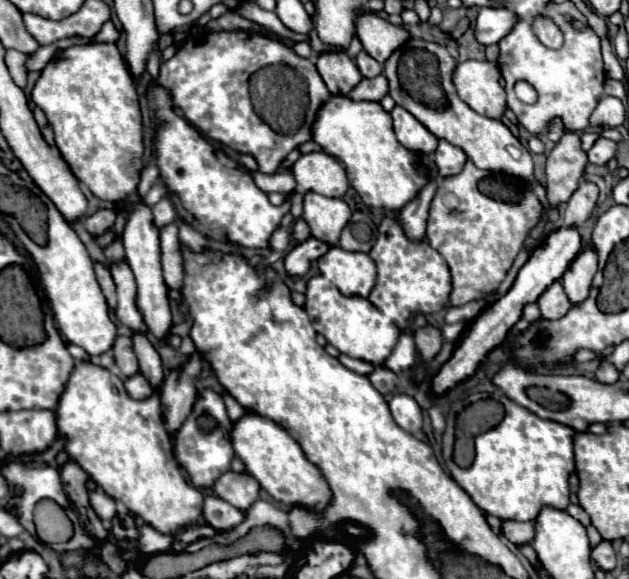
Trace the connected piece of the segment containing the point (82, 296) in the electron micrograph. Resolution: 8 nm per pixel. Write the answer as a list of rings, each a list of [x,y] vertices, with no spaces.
[[[51,207],[49,211],[47,247],[35,247],[35,243],[27,243],[25,249],[37,265],[39,281],[47,293],[53,319],[61,335],[67,339],[67,343],[83,347],[91,357],[109,351],[117,335],[117,329],[115,323],[111,321],[111,311],[95,279],[93,259],[89,257],[85,245],[81,243],[73,227],[57,211],[57,207]]]

